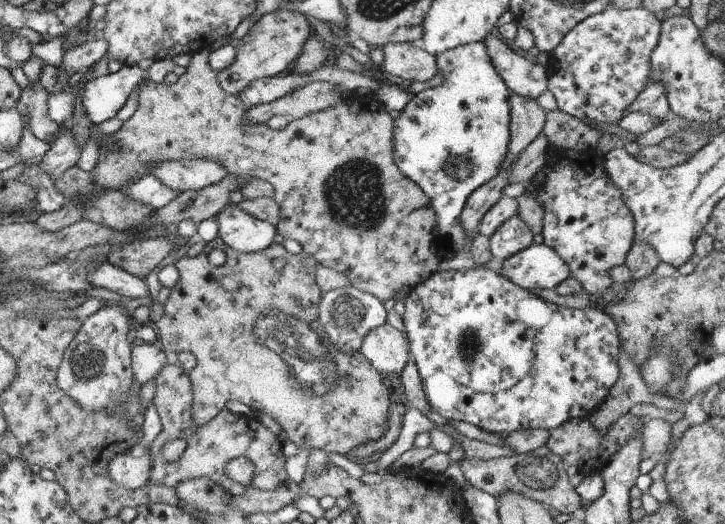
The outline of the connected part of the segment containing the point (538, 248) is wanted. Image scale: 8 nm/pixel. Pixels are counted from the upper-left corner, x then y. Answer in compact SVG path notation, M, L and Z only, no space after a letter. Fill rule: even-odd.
M542 242L512 254L502 266L503 277L523 290L551 290L569 277L567 264Z

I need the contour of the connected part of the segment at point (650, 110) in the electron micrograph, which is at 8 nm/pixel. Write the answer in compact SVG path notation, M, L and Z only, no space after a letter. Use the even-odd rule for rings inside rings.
M650 82L637 93L635 100L629 104L627 112L643 112L655 116L659 123L670 118L671 112L666 100L665 86L661 82Z

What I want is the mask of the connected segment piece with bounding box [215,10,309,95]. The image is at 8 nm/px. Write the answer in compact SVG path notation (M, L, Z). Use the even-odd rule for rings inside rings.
M281 10L265 13L247 30L247 34L235 44L235 60L233 60L227 68L215 72L219 86L227 92L227 94L238 95L239 92L241 92L243 88L247 88L247 84L253 82L253 80L281 74L283 70L288 72L292 67L292 63L295 62L295 59L299 56L307 38L309 38L309 24L307 24L307 20L305 20L301 12Z

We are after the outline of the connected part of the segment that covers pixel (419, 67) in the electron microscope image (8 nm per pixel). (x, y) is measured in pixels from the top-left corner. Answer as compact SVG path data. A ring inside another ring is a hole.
M388 43L381 48L381 72L394 81L404 85L412 80L424 82L437 73L436 56L425 52L419 43Z

